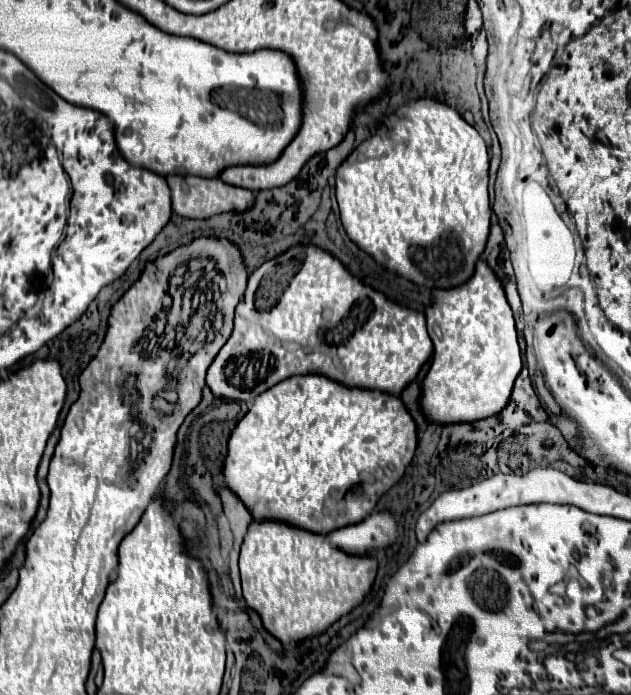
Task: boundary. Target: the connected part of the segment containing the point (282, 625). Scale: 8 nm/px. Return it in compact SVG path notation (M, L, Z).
M254 519L240 553L244 601L260 613L264 627L282 643L302 641L356 607L370 591L378 571L376 555L350 555L318 535L278 519Z

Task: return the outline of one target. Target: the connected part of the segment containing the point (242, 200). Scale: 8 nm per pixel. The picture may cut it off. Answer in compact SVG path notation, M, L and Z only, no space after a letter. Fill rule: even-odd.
M166 175L166 181L172 191L174 213L178 213L182 217L190 217L190 219L206 219L206 217L212 217L220 211L244 211L252 205L252 199L254 199L252 191L228 185L218 177L204 179L204 177L196 177L196 175L190 175L190 177Z

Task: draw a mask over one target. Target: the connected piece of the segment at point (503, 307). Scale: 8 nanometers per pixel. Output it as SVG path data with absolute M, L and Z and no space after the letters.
M484 259L476 263L476 271L468 279L468 283L462 283L454 289L432 291L432 303L426 307L426 325L434 343L434 357L430 363L430 371L424 379L424 395L420 403L428 419L432 419L434 423L458 423L486 419L494 413L500 413L506 407L512 385L522 369L522 357L504 285Z

